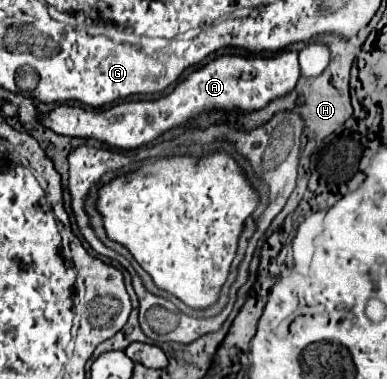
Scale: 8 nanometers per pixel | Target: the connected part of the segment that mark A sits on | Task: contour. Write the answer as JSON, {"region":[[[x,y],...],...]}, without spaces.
{"region":[[[281,51],[275,57],[241,57],[241,55],[219,55],[213,61],[205,63],[197,71],[189,73],[175,89],[153,101],[125,101],[103,111],[89,111],[75,105],[59,105],[49,113],[41,113],[39,121],[47,129],[69,135],[69,137],[87,137],[99,139],[115,149],[135,149],[153,139],[163,131],[177,127],[209,109],[241,109],[255,111],[265,107],[275,97],[291,93],[299,79],[299,61],[297,51]]]}

